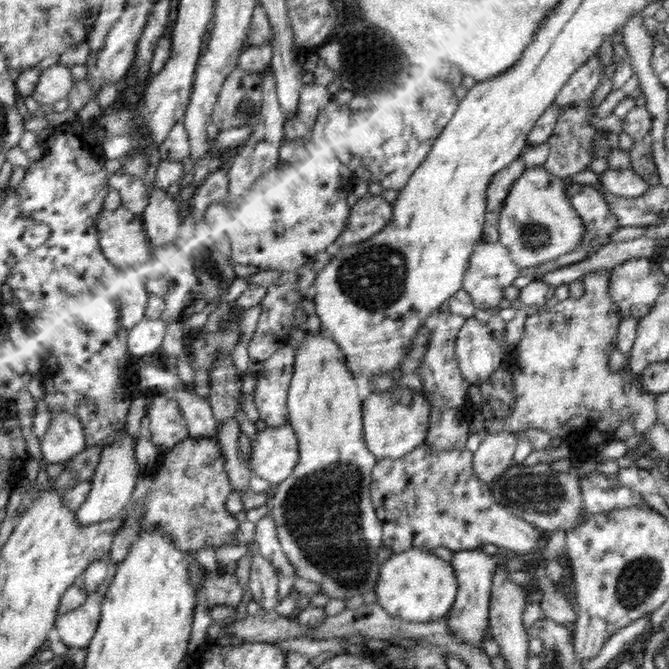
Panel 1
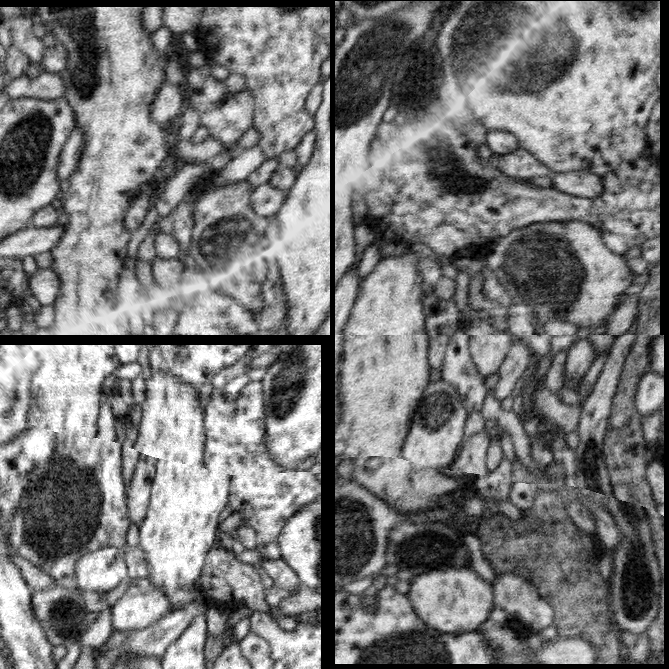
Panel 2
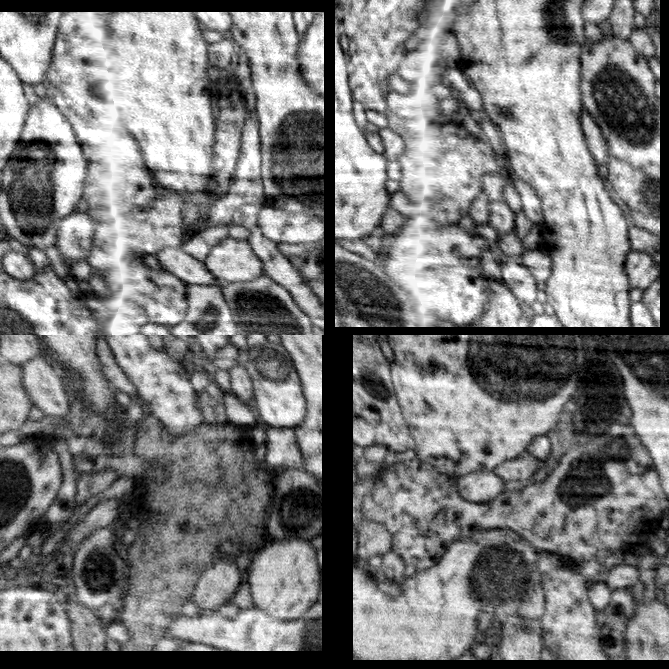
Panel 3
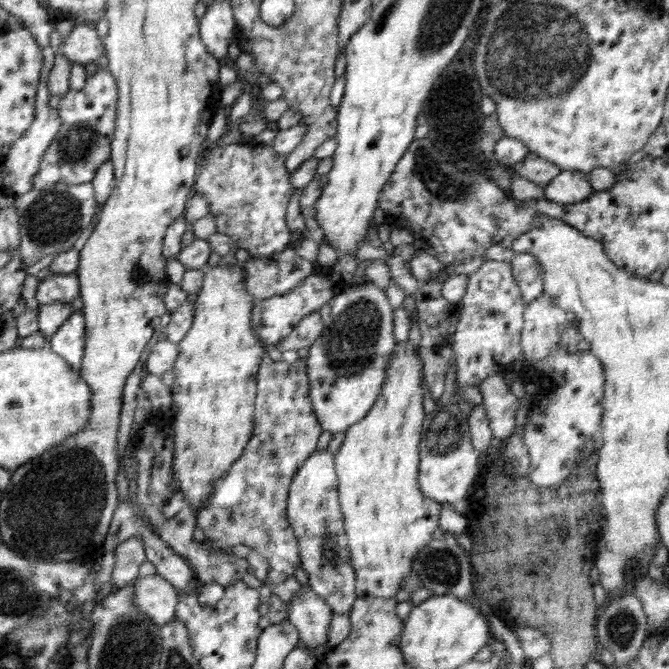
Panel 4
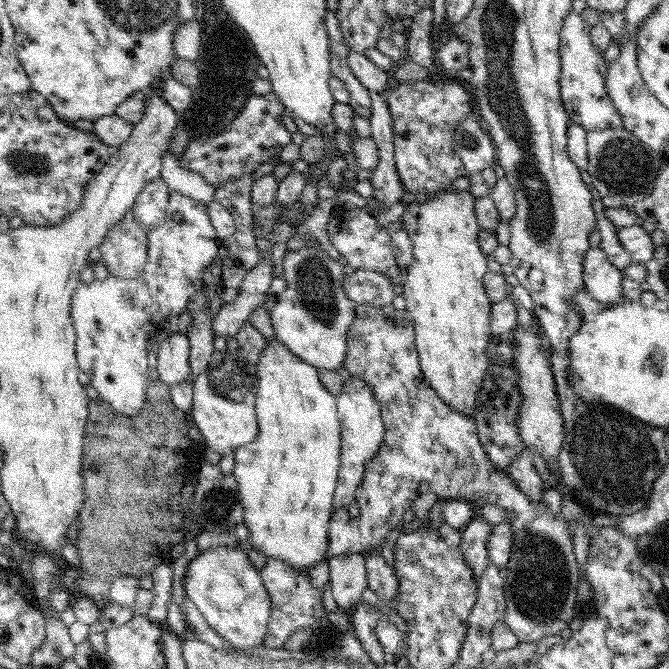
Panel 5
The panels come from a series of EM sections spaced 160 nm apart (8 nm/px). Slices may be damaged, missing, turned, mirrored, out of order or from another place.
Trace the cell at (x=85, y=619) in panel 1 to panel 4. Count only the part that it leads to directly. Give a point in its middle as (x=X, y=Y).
(x=156, y=598)

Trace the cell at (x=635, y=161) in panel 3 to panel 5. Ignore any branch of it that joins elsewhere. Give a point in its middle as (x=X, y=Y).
(x=586, y=103)

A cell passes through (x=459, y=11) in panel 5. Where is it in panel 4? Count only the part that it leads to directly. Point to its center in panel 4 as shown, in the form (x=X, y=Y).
(x=218, y=29)

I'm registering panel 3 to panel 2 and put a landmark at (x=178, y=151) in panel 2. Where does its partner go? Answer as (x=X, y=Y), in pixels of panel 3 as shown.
(x=471, y=112)

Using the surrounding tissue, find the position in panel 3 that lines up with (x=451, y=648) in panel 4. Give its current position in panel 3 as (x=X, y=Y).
(x=277, y=609)

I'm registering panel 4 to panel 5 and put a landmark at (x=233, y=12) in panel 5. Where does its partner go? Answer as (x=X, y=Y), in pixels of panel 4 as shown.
(x=448, y=69)

